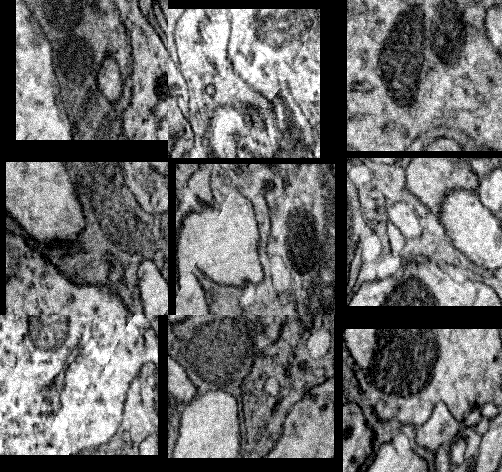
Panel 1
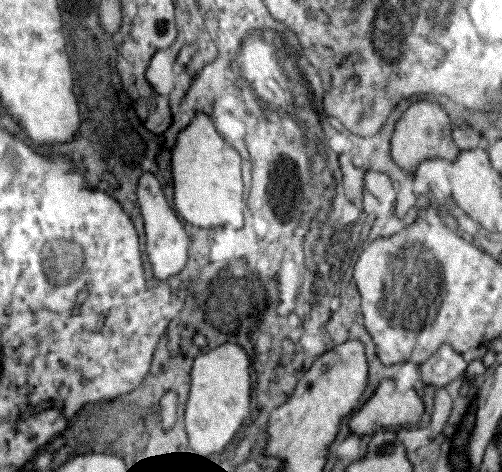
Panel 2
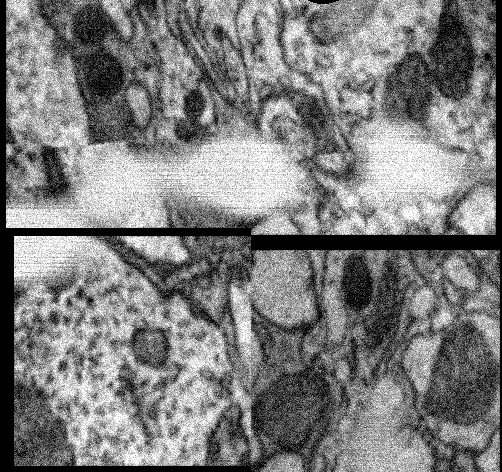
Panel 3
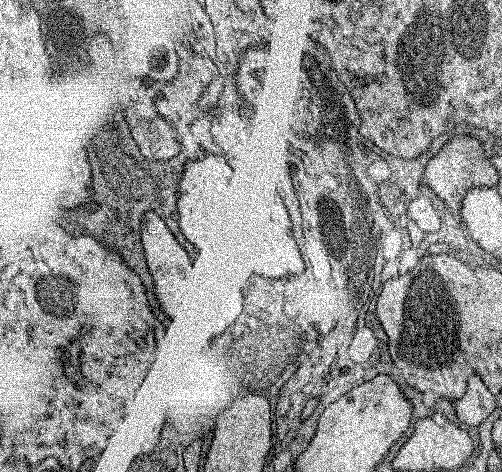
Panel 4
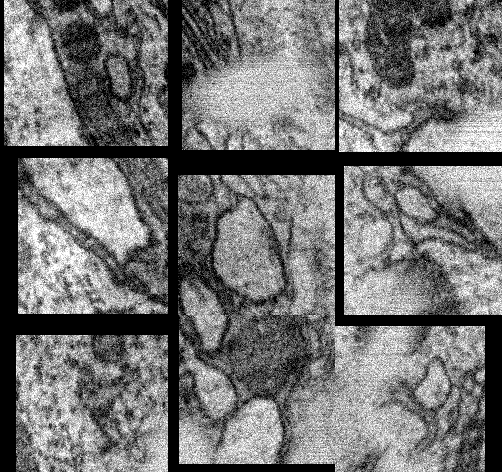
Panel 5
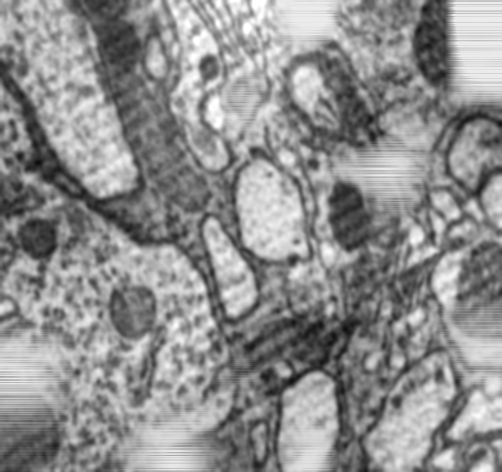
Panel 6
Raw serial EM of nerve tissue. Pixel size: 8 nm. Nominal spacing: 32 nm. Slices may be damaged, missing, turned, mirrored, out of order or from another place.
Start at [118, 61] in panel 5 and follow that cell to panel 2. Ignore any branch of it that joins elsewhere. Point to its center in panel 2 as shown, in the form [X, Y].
[110, 15]

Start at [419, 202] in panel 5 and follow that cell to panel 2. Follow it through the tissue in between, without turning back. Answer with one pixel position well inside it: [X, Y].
[380, 185]

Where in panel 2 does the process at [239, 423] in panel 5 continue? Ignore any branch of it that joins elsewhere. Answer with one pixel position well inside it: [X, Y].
[220, 397]

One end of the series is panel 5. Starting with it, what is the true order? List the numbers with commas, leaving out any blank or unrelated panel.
5, 3, 4, 1, 6, 2

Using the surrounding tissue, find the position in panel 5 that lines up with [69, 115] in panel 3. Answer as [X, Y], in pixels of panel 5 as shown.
[49, 86]

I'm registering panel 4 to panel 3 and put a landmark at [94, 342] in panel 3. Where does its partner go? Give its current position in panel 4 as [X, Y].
[0, 290]

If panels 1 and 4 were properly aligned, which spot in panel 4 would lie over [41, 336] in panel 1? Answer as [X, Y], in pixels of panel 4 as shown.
[49, 302]

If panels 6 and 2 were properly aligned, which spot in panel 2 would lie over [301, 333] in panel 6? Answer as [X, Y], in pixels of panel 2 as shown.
[258, 290]

